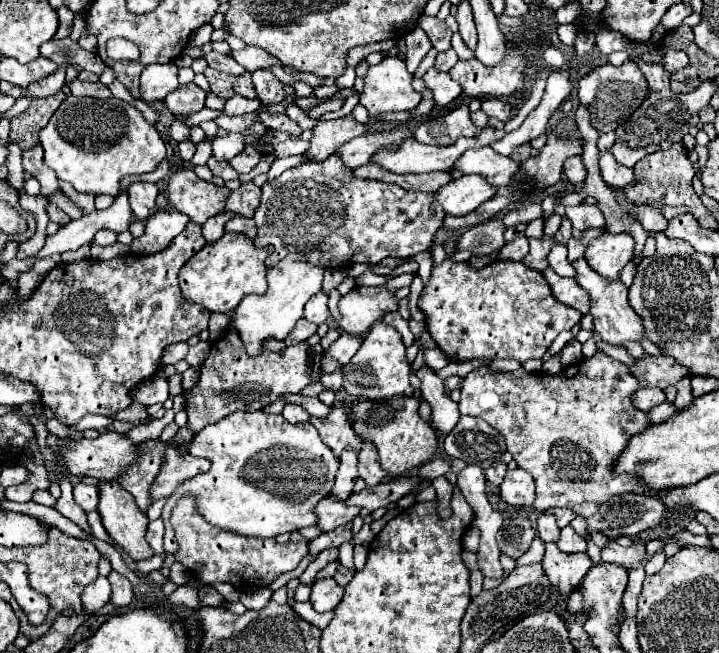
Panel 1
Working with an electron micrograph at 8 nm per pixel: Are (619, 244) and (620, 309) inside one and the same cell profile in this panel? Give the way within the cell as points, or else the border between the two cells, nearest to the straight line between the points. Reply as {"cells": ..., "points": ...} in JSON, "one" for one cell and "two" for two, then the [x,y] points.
{"cells":"two","points":[[583,258],[596,273],[608,279],[608,281],[618,282],[620,280]]}

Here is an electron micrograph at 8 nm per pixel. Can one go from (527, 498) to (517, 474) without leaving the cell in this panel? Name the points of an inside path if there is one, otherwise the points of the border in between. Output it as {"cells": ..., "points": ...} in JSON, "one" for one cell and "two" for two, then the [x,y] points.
{"cells":"one","points":[[526,481]]}

